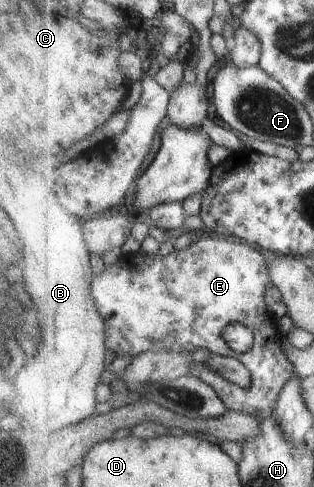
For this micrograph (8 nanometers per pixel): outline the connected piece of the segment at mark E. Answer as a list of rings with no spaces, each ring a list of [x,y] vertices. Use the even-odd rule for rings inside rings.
[[[209,234],[207,237],[204,235],[201,239],[193,241],[189,247],[180,251],[176,249],[168,255],[160,255],[160,253],[148,255],[138,251],[121,256],[118,263],[108,265],[102,273],[96,273],[92,279],[92,295],[105,321],[108,349],[115,357],[129,355],[133,358],[144,355],[148,351],[170,351],[184,355],[198,353],[200,349],[219,353],[224,357],[233,357],[250,371],[251,385],[245,388],[238,387],[226,381],[222,375],[206,371],[208,385],[211,385],[218,395],[222,395],[228,407],[234,407],[237,412],[272,417],[282,389],[288,385],[288,381],[292,381],[294,375],[298,374],[280,347],[280,338],[283,338],[284,334],[288,336],[286,331],[288,323],[272,316],[266,303],[266,291],[268,285],[272,285],[267,258],[267,253],[255,244],[244,243],[238,239],[232,241],[226,237],[210,237]],[[230,323],[241,323],[254,333],[253,349],[236,353],[224,341],[224,329]]]

